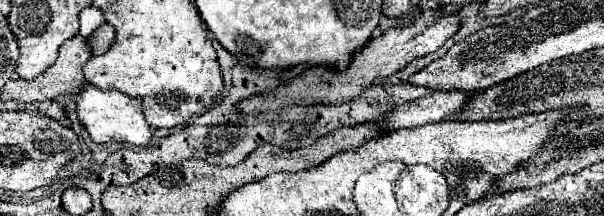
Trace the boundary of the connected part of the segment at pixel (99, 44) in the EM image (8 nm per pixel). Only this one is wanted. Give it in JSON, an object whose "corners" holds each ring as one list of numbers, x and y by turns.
{"corners":[[103,23,89,38,90,44,92,44,92,54,99,56,108,51,113,45,115,41,115,31,109,24]]}

